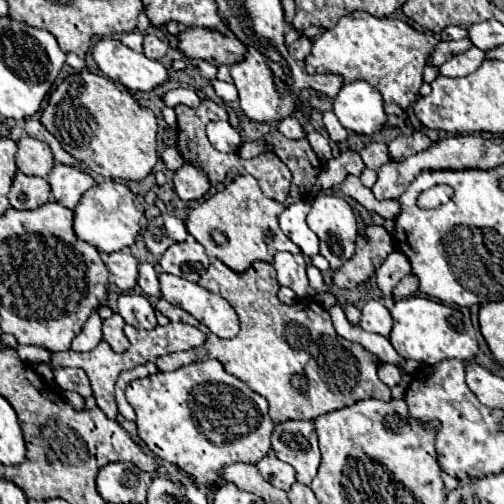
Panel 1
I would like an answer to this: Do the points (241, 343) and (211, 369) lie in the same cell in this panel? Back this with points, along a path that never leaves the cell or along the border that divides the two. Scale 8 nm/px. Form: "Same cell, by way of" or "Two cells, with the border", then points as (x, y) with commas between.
Two cells, with the border (172, 371), (183, 367), (183, 365), (196, 362), (197, 359), (218, 359), (223, 364), (227, 373), (243, 381), (250, 389)

